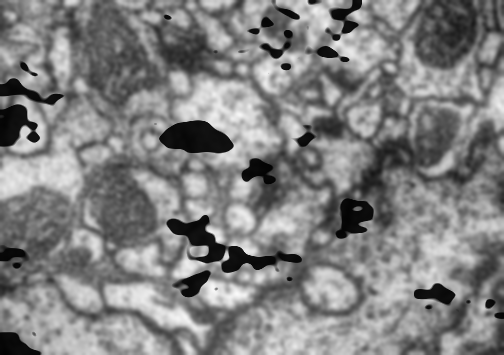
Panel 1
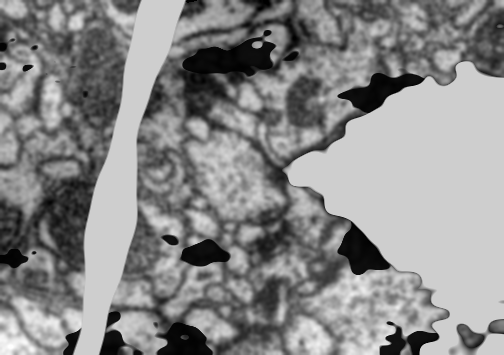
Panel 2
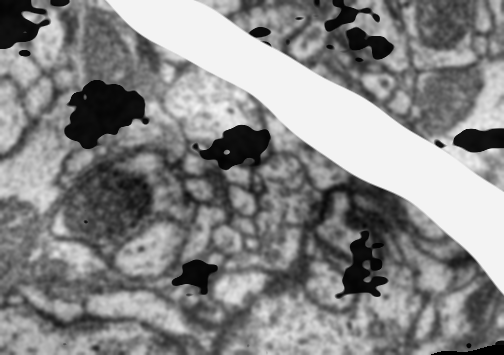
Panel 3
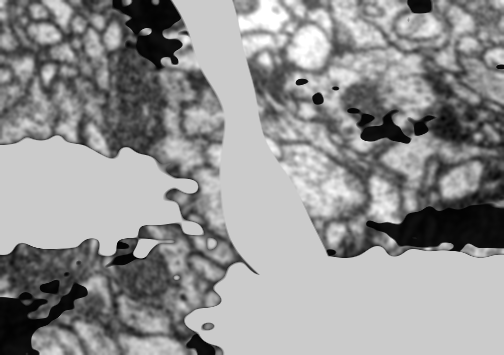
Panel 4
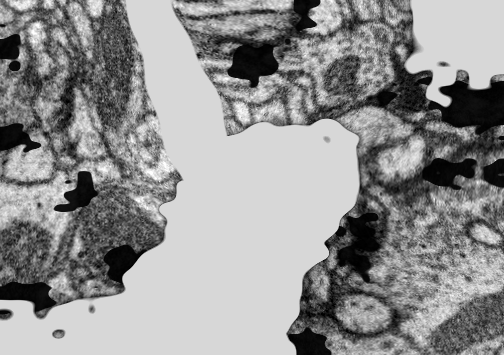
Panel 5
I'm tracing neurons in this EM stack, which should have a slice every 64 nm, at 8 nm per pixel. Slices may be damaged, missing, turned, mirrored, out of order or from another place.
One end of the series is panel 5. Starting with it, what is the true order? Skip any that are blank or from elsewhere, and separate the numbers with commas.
5, 4, 2, 1, 3

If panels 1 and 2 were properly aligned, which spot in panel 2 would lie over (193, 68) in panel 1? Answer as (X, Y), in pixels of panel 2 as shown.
(214, 116)

